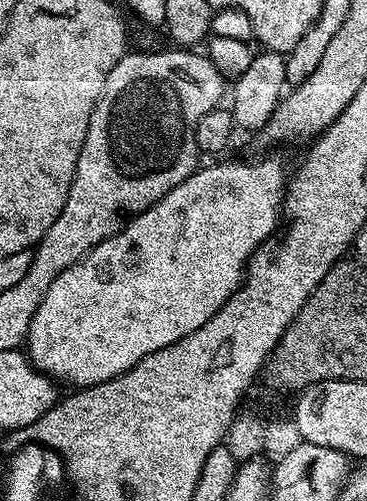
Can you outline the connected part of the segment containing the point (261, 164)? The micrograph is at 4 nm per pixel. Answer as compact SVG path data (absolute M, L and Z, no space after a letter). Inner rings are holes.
M256 159L253 163L216 162L220 161L209 162L212 163L209 167L201 166L193 171L190 177L186 177L186 181L182 181L182 185L170 189L170 193L162 196L153 207L146 209L135 219L129 219L128 224L114 237L102 241L90 254L82 256L77 263L70 265L70 269L54 277L54 285L50 285L46 297L42 297L42 305L38 305L38 313L34 313L34 321L30 321L26 340L26 354L38 370L45 375L51 375L53 380L61 384L62 382L73 383L71 386L76 389L93 387L102 381L110 381L126 373L131 367L138 365L142 357L150 357L150 353L158 353L158 349L166 349L166 345L174 345L174 341L186 337L186 333L194 333L194 329L206 325L206 321L210 321L210 317L214 317L214 313L218 313L218 309L226 305L228 298L243 283L244 273L248 270L252 254L273 235L281 222L286 171L284 175L284 167L276 159Z

